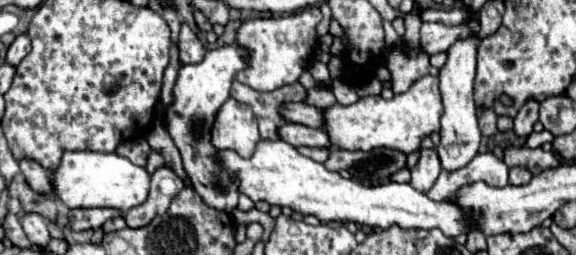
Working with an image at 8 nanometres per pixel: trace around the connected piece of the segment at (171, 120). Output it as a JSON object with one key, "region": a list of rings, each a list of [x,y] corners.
{"region":[[[231,44],[209,50],[207,56],[197,64],[181,66],[177,82],[173,86],[173,102],[165,108],[165,126],[171,134],[175,146],[181,152],[185,172],[193,184],[193,190],[203,198],[203,202],[215,210],[231,212],[237,208],[237,184],[227,176],[227,172],[215,160],[215,148],[209,142],[209,130],[215,120],[217,110],[229,98],[229,88],[239,70],[243,70],[247,50]]]}

